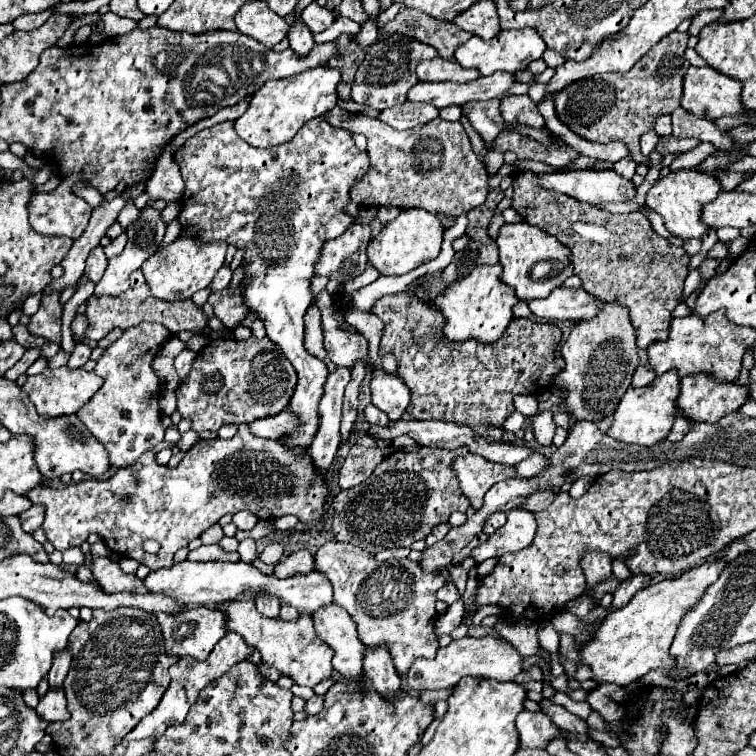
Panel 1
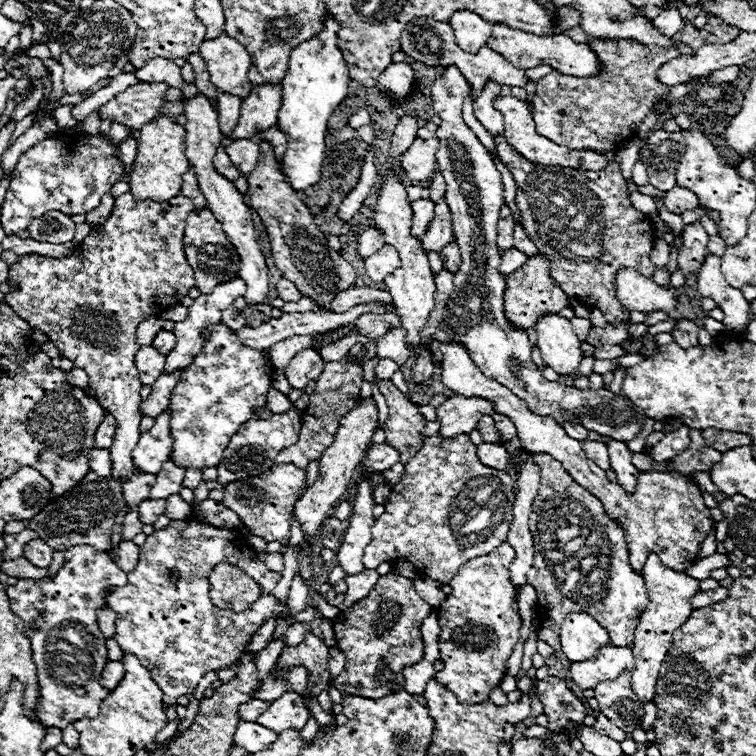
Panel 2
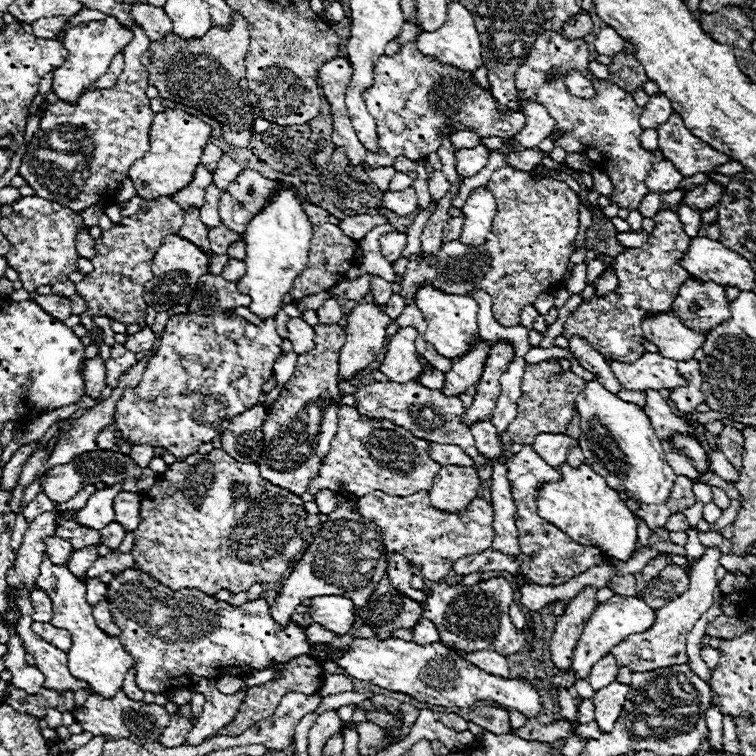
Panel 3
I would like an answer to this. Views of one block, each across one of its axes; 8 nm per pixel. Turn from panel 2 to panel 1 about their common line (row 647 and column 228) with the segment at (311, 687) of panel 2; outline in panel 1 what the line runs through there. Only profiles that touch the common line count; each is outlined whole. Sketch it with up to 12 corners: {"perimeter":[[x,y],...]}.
{"perimeter":[[242,286],[212,292],[208,302],[228,328],[236,328],[248,312]]}

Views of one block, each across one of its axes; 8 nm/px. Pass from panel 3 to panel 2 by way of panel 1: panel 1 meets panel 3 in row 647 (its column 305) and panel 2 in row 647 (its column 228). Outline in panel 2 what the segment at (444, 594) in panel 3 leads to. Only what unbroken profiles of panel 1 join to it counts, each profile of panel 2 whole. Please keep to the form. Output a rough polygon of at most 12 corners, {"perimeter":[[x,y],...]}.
{"perimeter":[[514,548],[469,560],[438,608],[444,670],[462,704],[488,700],[522,620]]}

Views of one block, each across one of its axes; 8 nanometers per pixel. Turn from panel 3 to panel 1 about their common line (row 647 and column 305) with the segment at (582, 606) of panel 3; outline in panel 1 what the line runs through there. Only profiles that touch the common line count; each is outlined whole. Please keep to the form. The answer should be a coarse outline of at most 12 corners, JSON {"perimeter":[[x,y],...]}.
{"perimeter":[[298,550],[280,560],[274,568],[278,578],[310,574],[314,556]]}

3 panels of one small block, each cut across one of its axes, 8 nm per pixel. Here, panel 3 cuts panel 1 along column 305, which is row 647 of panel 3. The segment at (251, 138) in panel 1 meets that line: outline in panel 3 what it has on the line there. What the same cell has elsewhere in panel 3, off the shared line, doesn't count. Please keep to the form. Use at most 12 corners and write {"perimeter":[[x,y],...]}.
{"perimeter":[[44,554],[38,588],[72,636],[70,674],[112,698],[134,658],[96,626],[86,584]]}

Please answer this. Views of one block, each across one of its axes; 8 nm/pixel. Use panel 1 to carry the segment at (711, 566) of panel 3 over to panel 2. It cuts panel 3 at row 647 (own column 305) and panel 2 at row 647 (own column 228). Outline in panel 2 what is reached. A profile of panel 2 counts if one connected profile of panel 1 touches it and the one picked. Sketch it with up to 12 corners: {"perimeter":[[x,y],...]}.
{"perimeter":[[608,644],[570,676],[582,690],[634,668],[632,650]]}

